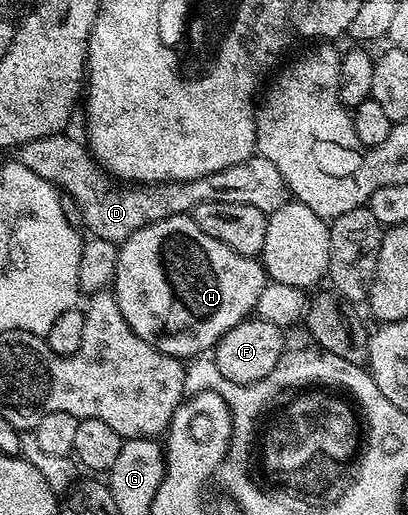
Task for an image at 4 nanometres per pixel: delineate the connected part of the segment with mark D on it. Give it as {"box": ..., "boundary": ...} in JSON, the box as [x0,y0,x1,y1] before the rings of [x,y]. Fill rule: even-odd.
{"box":[19,133,291,245],"boundary":[[[54,133],[36,139],[22,145],[19,159],[39,173],[43,181],[52,183],[59,191],[74,199],[75,205],[81,210],[84,230],[89,230],[88,234],[94,239],[119,245],[139,228],[167,217],[188,214],[199,204],[245,204],[269,214],[277,212],[291,199],[282,174],[271,161],[258,155],[189,182],[122,185],[111,178],[109,172],[90,154],[88,146],[78,139],[72,139],[69,133]]]}

